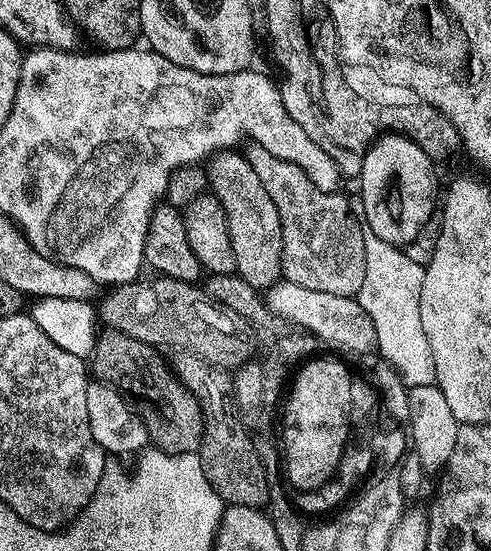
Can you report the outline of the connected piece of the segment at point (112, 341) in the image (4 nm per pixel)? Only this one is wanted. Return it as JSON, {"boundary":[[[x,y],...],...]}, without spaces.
{"boundary":[[[106,328],[97,335],[94,350],[88,357],[88,366],[97,381],[111,384],[138,382],[142,374],[146,378],[151,377],[150,386],[154,390],[148,391],[146,398],[158,405],[158,418],[149,419],[148,422],[153,445],[169,454],[198,454],[202,448],[202,437],[206,427],[204,408],[198,403],[198,397],[175,377],[168,362],[158,358],[158,354],[159,351],[155,347],[119,330]]]}

